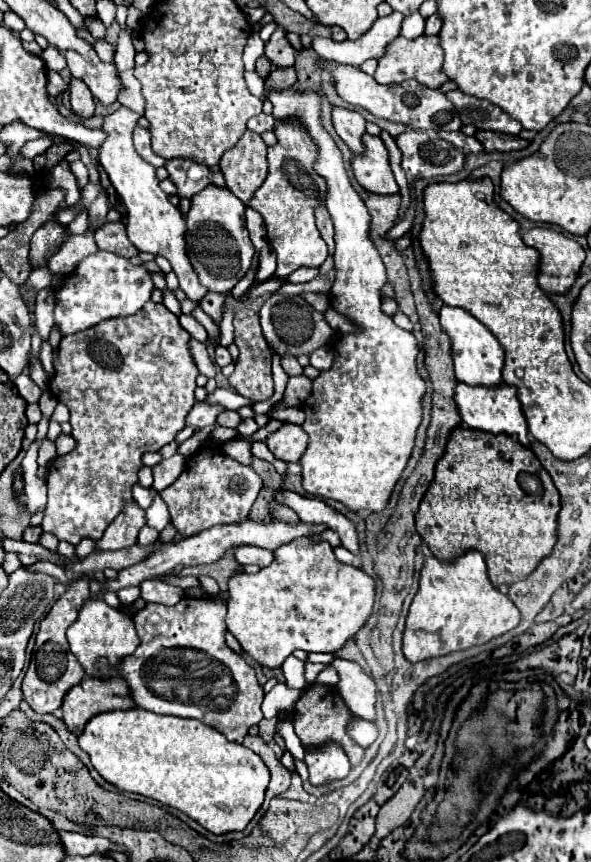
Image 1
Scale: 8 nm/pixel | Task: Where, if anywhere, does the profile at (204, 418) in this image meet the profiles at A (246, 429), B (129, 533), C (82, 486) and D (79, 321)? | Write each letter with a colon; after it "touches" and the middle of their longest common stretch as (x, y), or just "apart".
A: apart
B: apart
C: touches (187, 414)
D: apart

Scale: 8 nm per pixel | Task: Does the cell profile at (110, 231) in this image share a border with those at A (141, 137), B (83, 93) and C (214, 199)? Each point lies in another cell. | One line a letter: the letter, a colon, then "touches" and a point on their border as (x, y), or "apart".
A: apart
B: apart
C: apart

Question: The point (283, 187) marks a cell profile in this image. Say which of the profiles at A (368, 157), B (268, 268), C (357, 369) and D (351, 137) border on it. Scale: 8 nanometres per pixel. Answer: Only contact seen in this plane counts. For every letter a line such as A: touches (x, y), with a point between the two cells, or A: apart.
A: apart
B: touches (275, 258)
C: touches (317, 152)
D: apart

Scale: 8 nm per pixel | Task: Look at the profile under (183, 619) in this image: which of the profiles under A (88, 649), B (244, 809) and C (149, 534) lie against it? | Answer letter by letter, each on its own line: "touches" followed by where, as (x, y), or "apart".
A: touches (123, 656)
B: touches (191, 718)
C: apart

